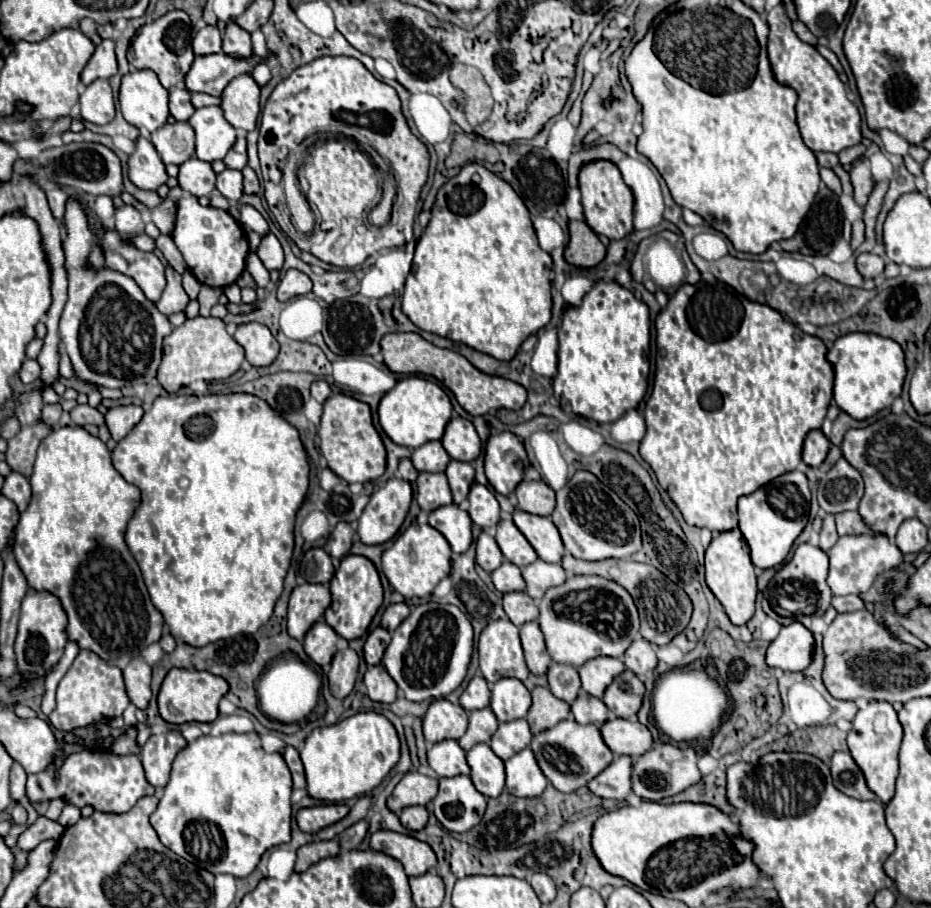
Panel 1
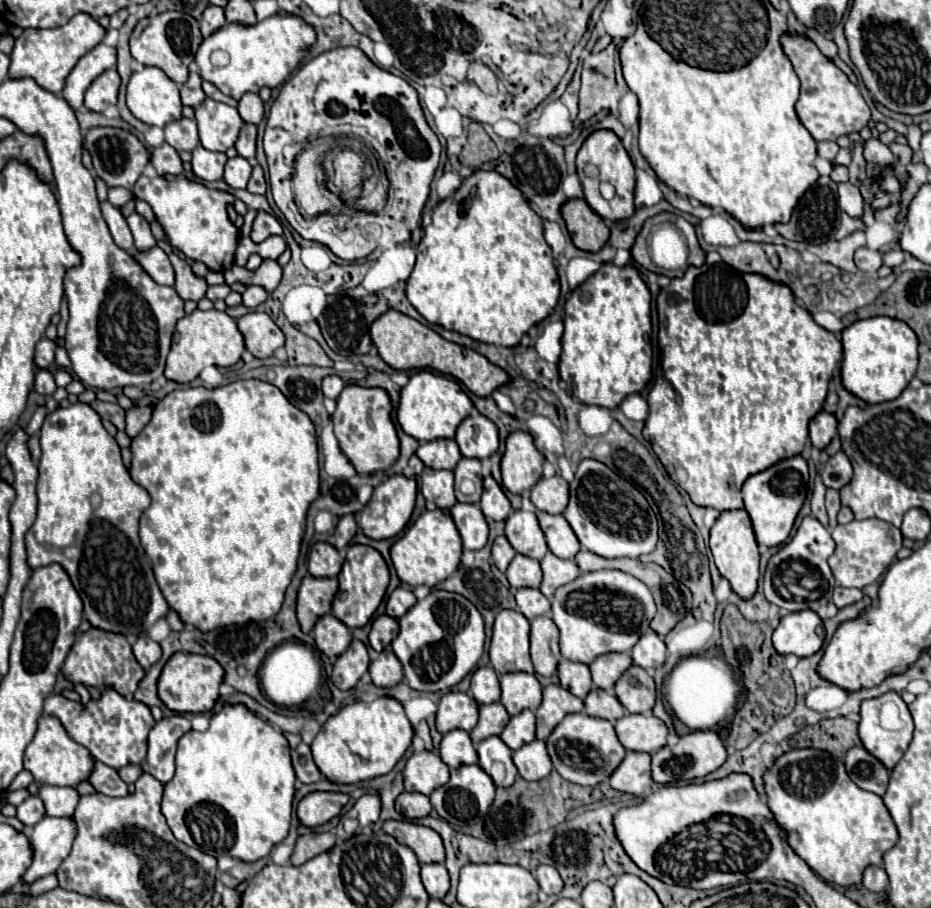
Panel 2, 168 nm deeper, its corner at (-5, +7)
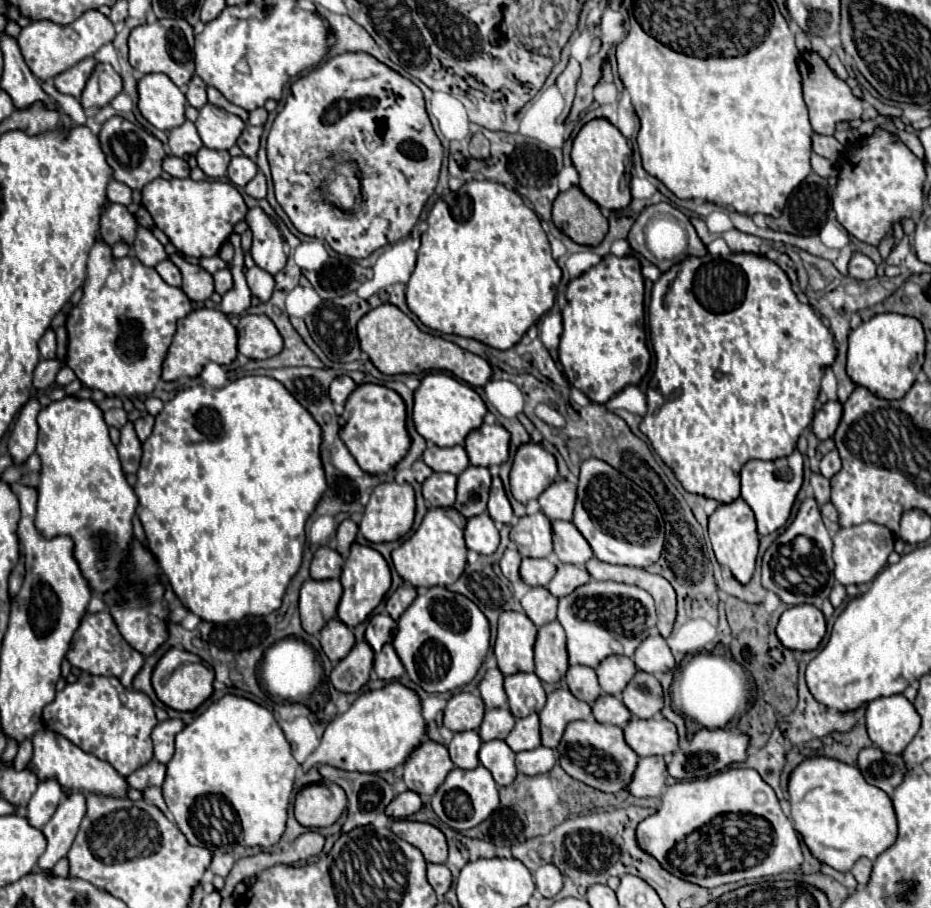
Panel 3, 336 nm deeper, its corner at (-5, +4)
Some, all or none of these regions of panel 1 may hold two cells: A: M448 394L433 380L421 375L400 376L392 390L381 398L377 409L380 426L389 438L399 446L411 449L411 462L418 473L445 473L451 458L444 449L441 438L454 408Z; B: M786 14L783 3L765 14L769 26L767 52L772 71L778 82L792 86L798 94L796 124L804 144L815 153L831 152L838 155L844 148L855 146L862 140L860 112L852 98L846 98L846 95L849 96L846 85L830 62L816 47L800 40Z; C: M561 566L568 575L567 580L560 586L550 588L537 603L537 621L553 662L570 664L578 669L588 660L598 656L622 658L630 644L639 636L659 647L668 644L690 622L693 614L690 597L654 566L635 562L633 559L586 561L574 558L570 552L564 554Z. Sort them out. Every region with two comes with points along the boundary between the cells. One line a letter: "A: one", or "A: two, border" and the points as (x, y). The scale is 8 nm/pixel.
A: two, border (440, 441), (426, 441), (412, 450)
B: one
C: two, border (568, 576), (594, 574), (619, 583), (636, 604), (640, 635)

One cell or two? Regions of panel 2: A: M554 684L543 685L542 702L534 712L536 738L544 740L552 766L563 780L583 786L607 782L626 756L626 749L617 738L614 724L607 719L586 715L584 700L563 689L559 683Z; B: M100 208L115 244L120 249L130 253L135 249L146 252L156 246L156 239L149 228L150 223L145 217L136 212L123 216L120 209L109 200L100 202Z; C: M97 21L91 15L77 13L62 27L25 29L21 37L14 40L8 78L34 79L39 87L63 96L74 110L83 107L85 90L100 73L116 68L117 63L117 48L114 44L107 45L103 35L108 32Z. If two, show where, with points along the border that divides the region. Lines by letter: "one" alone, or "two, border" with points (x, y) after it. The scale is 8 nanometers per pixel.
A: two, border (583, 712), (568, 713), (544, 740)
B: two, border (126, 216), (126, 223), (130, 228), (135, 248)
C: two, border (105, 41), (96, 44), (72, 67), (60, 94)

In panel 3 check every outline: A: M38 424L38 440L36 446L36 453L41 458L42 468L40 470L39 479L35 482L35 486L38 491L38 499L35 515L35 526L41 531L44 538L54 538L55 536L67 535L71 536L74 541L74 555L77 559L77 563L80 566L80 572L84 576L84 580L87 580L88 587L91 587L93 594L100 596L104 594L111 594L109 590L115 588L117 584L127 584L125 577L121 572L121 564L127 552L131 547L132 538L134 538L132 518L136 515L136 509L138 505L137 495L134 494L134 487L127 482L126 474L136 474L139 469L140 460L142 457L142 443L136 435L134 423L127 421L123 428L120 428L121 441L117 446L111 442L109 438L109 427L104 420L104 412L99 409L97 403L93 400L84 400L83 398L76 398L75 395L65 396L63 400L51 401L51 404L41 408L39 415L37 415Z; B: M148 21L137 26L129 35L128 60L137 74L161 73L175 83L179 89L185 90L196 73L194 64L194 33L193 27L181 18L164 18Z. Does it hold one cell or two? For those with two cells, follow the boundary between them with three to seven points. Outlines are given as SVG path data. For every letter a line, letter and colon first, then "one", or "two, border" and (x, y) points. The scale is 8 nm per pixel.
A: two, border (116, 446), (121, 468), (125, 474)
B: one

